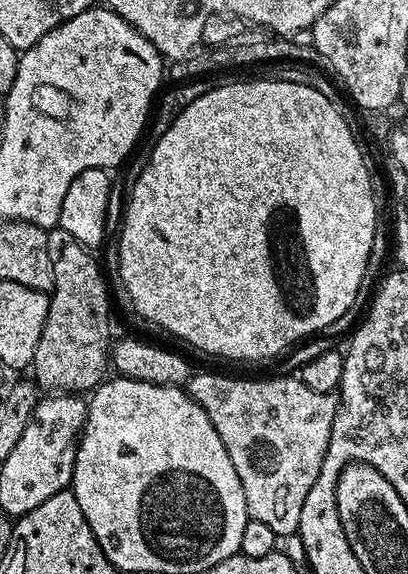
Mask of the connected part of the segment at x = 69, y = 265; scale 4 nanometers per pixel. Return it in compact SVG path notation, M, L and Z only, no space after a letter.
M59 227L49 229L48 246L54 267L54 287L30 373L39 388L49 394L84 395L95 390L110 369L108 285L100 270L101 262L96 262L88 254L89 246L78 243L70 231Z

